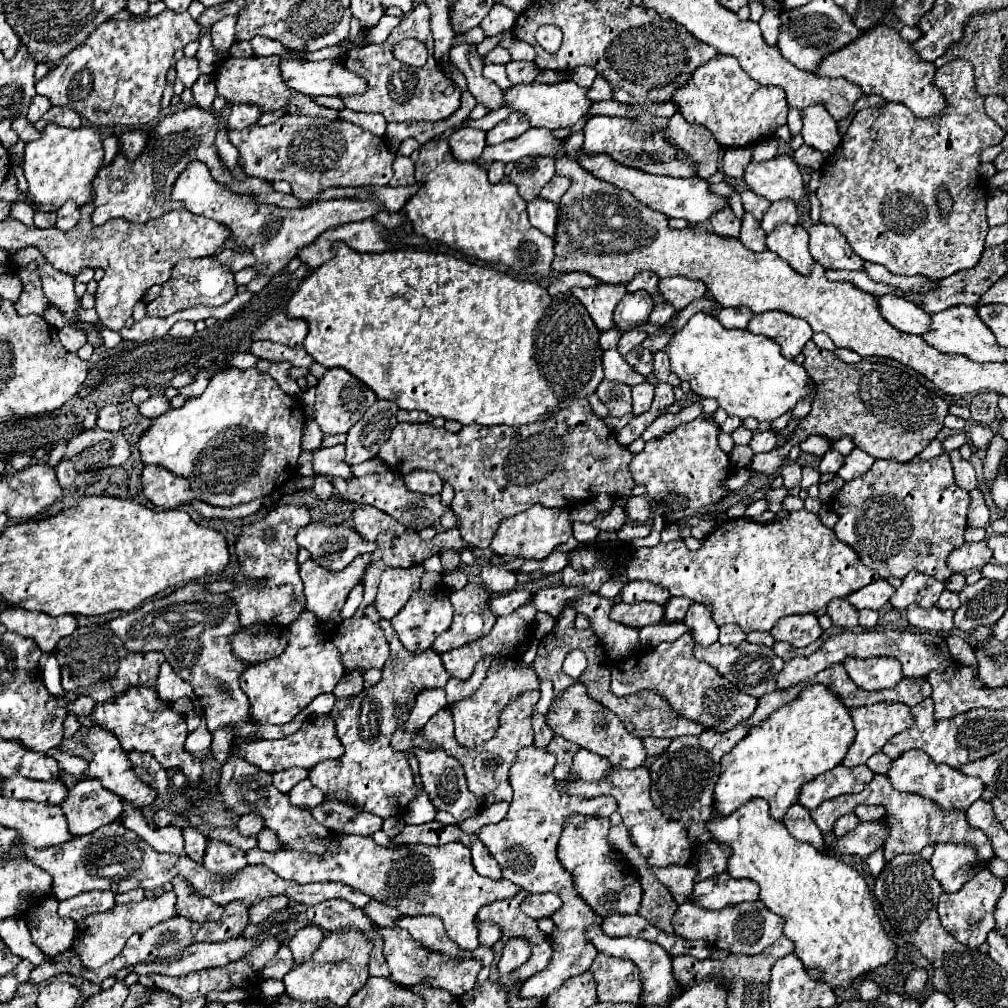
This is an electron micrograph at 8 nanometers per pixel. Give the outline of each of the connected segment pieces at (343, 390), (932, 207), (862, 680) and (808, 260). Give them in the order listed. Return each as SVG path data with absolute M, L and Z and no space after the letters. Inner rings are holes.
M342 367L336 369L328 369L324 373L324 377L318 383L318 391L316 391L316 403L314 403L314 419L318 421L320 429L324 435L330 433L348 433L348 429L362 419L364 411L376 401L376 395L354 375L350 375L348 371L344 371Z
M952 59L946 65L942 65L940 69L936 69L934 75L934 85L936 89L940 89L944 93L944 97L948 99L948 107L946 111L942 111L940 115L934 115L932 119L918 119L908 107L904 107L902 103L884 103L882 107L866 107L856 113L856 117L852 119L852 125L848 129L848 133L844 135L842 143L836 147L836 151L824 161L822 165L822 179L820 179L820 187L816 191L820 203L822 203L822 223L832 223L834 227L838 227L850 247L854 249L856 255L860 255L864 261L872 261L872 263L880 263L884 265L890 273L894 275L924 275L928 279L944 279L948 275L954 275L956 271L962 269L970 269L978 263L982 251L984 251L984 237L988 233L988 223L986 223L986 199L988 199L988 189L978 173L978 165L980 165L980 153L990 147L990 145L998 145L1004 137L1004 131L1000 129L998 123L994 123L986 111L984 111L984 97L976 93L976 83L974 83L974 71L972 71L972 63L968 63L968 59ZM940 189L948 189L952 193L954 199L954 211L950 213L948 219L944 219L938 211L938 203L936 203L936 195Z
M848 657L844 661L844 669L860 689L868 691L890 689L904 677L900 663L892 657L872 657L872 659Z
M780 225L774 231L766 233L766 247L780 255L794 271L800 275L810 273L810 265L814 263L812 255L808 253L808 233L804 227L796 225Z

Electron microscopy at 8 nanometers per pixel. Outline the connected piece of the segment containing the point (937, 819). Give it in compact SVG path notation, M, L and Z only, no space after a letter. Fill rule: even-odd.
M874 775L872 783L858 795L840 795L838 799L824 801L818 809L812 811L812 819L820 827L822 833L830 833L834 821L838 817L842 817L844 813L852 813L854 807L858 807L858 805L882 805L886 809L886 823L888 823L888 829L890 829L890 837L888 837L888 841L884 841L886 861L890 861L892 857L896 857L900 853L916 855L916 853L922 851L922 847L926 843L942 843L942 841L972 843L972 845L976 845L980 859L988 861L988 859L994 857L988 835L984 835L984 831L980 831L980 829L972 827L970 823L966 823L966 811L940 811L932 803L932 799L924 799L920 795L910 795L910 793L896 791L886 775Z

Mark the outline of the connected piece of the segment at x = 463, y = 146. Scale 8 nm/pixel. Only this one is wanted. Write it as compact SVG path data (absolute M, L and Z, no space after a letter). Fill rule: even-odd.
M462 127L450 135L450 147L456 159L476 161L486 147L486 133L480 129Z

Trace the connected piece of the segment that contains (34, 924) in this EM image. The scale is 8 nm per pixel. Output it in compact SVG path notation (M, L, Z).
M46 899L22 913L22 919L28 923L34 943L50 959L68 951L76 935L76 923L72 923L72 919L62 919L56 913L56 907L56 899Z

